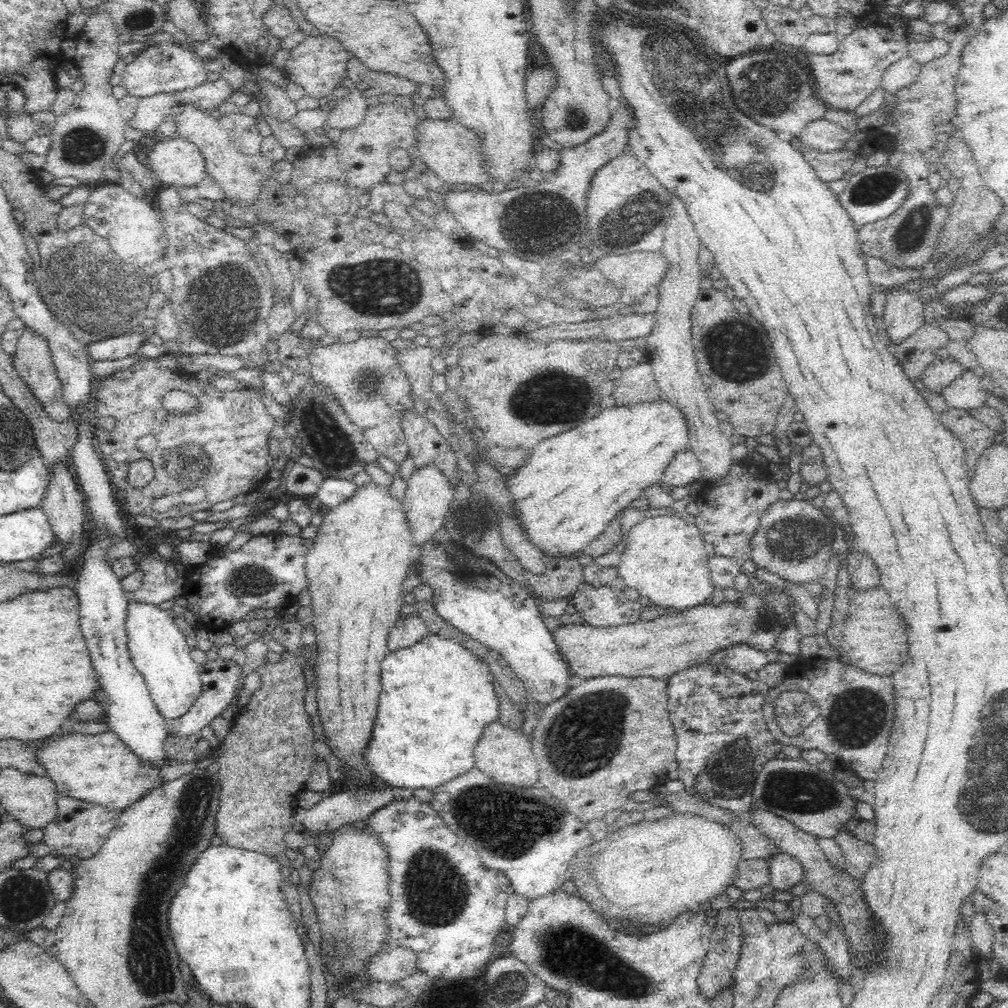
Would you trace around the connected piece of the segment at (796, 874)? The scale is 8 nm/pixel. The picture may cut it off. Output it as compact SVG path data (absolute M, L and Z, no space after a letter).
M778 852L767 858L769 864L769 884L775 889L790 892L791 888L803 880L803 866L791 855Z

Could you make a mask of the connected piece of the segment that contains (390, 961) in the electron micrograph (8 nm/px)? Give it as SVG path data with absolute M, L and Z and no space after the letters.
M409 948L380 951L365 962L372 981L396 982L416 972L417 960Z

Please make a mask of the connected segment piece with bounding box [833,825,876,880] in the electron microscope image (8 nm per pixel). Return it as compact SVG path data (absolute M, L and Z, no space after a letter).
M846 825L839 828L836 838L833 838L840 846L845 857L845 870L854 878L861 879L866 874L867 868L876 859L874 846L868 842L862 842L850 833Z

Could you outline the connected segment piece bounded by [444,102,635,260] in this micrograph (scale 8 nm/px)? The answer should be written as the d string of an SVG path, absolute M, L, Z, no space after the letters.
M621 102L600 134L559 152L558 170L545 174L543 181L506 189L498 194L474 188L446 191L446 210L455 222L462 225L468 240L483 242L526 260L543 260L550 250L576 247L578 236L587 233L586 205L590 181L604 163L624 153L629 146L629 132L634 119L633 110Z

